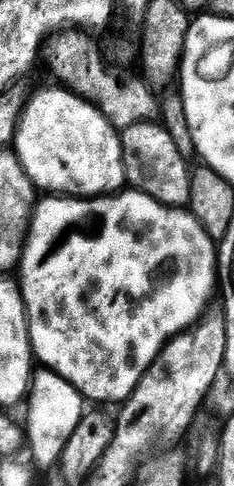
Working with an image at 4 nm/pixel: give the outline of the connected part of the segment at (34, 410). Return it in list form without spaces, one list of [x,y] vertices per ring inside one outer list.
[[[42,369],[32,375],[28,402],[27,450],[29,448],[39,465],[56,467],[60,463],[63,448],[67,448],[67,440],[71,440],[71,432],[75,432],[79,420],[87,412],[86,399],[52,370]]]

